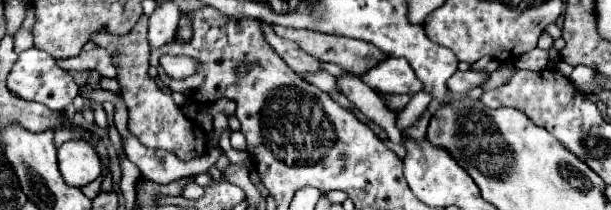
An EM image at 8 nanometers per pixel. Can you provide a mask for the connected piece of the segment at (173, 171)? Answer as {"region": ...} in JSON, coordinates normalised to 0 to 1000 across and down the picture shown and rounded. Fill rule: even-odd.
{"region":[[[203,476],[190,486],[190,533],[187,533],[187,581],[193,629],[203,657],[203,714],[213,771],[219,771],[229,819],[232,848],[249,857],[249,867],[262,867],[262,876],[275,876],[285,857],[295,857],[301,838],[318,838],[327,819],[337,819],[347,781],[354,781],[354,762],[360,752],[363,714],[344,705],[340,733],[318,752],[318,762],[295,762],[285,733],[275,733],[272,714],[242,714],[239,695],[232,695],[223,648],[216,648],[209,629],[209,514],[203,495]]]}

